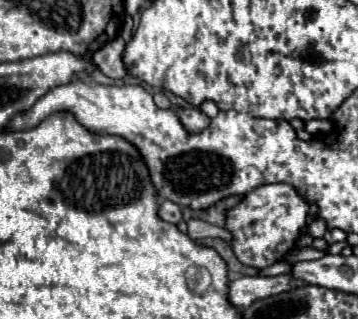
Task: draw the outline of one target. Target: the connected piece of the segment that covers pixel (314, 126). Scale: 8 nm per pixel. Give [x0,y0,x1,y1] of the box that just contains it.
[305,119,333,135]

